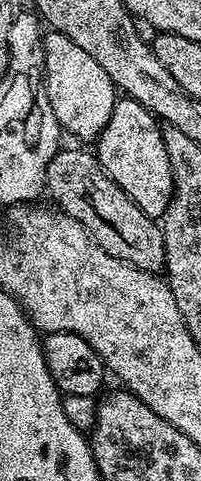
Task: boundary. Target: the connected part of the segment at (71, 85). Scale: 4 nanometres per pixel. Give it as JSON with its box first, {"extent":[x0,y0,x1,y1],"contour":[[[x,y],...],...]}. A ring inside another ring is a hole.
{"extent":[44,32,119,140],"contour":[[[49,32],[44,35],[45,43],[45,94],[55,112],[55,120],[61,125],[66,135],[74,134],[77,138],[95,140],[107,128],[113,109],[119,97],[119,91],[113,85],[111,76],[99,68],[99,60],[94,60],[75,40],[65,34]]]}

